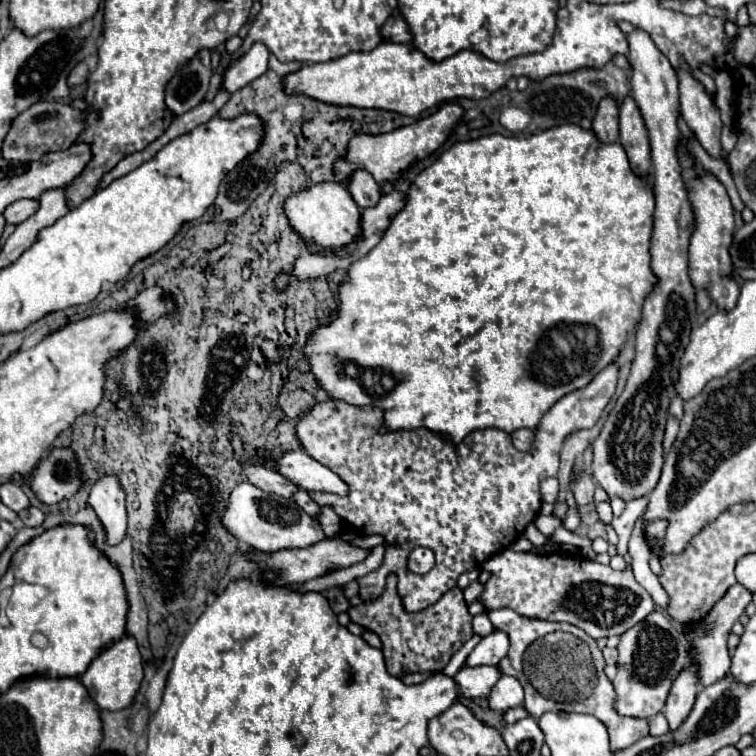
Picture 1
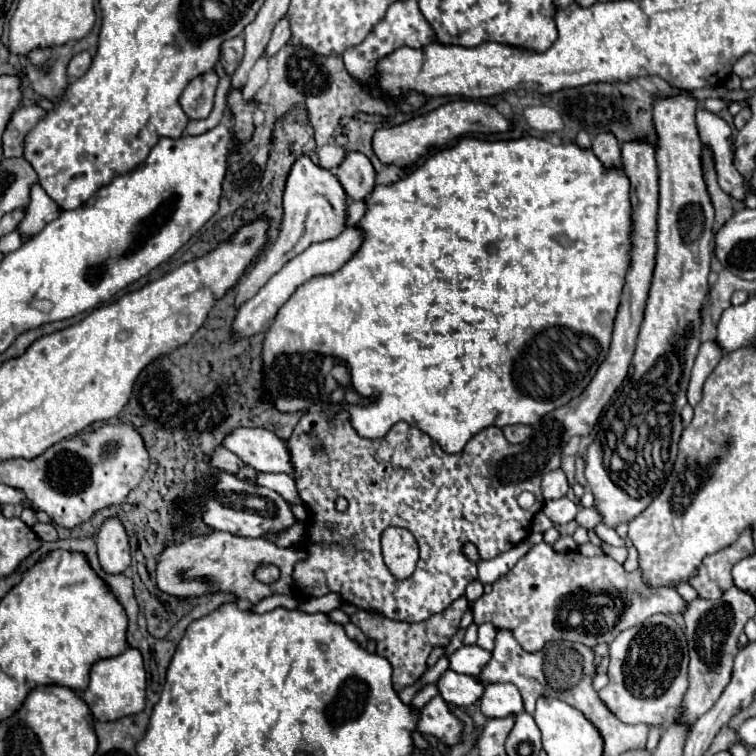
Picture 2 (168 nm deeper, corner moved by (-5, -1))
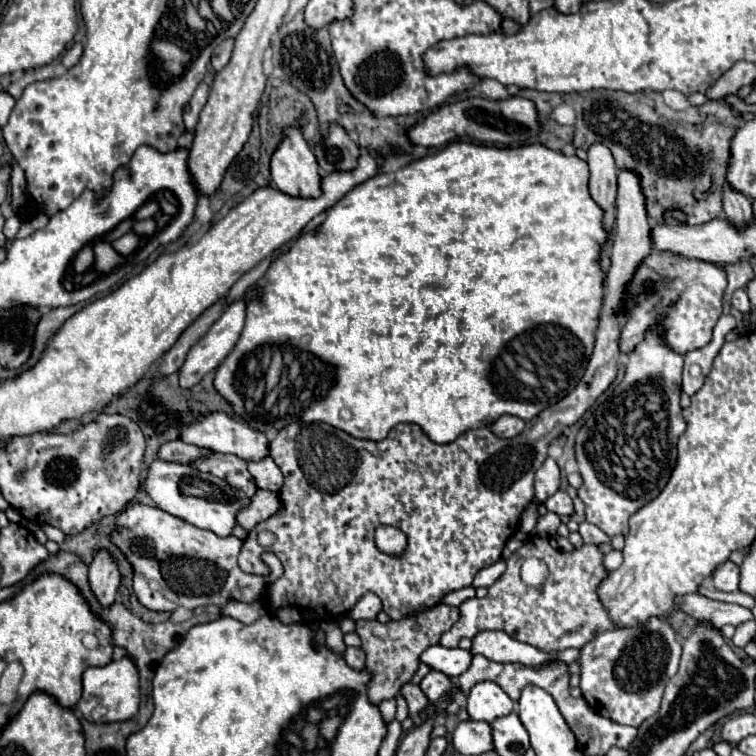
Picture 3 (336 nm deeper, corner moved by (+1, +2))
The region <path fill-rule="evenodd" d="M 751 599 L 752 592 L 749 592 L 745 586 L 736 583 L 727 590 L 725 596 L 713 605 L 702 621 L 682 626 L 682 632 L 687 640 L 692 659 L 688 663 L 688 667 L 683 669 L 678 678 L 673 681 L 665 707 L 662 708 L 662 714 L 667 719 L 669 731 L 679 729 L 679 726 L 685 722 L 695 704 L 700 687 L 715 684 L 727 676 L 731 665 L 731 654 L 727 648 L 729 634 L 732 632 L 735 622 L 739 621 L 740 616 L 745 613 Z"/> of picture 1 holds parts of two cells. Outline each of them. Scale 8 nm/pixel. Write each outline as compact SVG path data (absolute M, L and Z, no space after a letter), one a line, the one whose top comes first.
M736 583L731 586L725 596L713 605L708 615L703 617L702 621L691 623L691 625L682 626L682 632L688 643L690 660L696 664L697 676L699 677L700 687L710 686L715 682L722 680L727 676L731 665L731 654L728 650L728 638L732 632L733 625L739 621L740 616L745 613L748 604L751 603L752 592L749 592L745 586Z
M690 661L688 667L683 669L678 678L673 681L665 707L662 708L669 731L679 729L679 726L685 722L695 704L698 689L700 689L700 684L697 667Z

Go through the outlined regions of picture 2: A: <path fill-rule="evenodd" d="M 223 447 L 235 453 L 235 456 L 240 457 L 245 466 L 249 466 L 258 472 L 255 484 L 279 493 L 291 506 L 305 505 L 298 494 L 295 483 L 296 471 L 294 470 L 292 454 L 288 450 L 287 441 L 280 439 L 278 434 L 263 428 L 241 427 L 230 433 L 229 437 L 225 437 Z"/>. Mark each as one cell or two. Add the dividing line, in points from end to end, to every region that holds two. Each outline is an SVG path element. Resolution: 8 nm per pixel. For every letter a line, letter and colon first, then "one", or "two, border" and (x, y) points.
A: two, border (258, 472), (281, 471), (286, 472), (294, 479)

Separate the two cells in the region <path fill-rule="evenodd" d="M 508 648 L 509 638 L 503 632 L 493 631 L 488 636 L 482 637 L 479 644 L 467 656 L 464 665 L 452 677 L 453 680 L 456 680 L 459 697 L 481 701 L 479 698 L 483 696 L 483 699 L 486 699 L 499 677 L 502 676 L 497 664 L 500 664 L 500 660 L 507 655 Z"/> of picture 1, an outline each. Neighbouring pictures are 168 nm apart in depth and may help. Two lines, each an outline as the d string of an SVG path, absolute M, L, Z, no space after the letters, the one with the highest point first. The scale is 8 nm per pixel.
M493 631L488 636L482 637L479 644L471 650L464 665L476 666L497 666L500 660L507 655L509 638L503 632Z
M463 665L452 678L456 680L459 697L481 701L479 698L483 696L486 699L489 696L500 676L497 666Z

